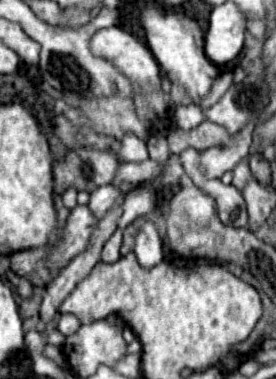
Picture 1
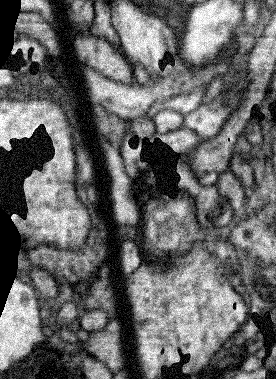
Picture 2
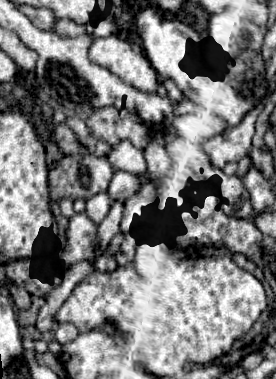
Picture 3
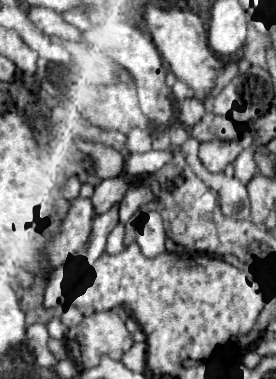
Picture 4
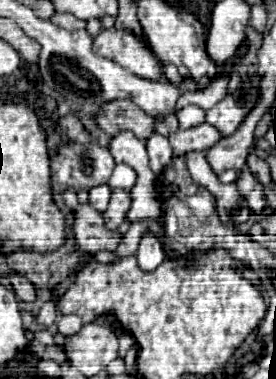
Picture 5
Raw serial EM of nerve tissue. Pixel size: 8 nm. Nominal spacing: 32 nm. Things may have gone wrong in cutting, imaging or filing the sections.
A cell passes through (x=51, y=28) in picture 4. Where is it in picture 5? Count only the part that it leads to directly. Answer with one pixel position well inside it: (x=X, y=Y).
(x=44, y=10)

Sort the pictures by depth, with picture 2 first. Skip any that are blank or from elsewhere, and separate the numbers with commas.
2, 5, 3, 1, 4

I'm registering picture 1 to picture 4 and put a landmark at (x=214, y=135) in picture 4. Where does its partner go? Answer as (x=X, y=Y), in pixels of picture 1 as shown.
(x=211, y=143)

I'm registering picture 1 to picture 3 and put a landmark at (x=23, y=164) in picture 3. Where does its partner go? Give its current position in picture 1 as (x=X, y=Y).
(x=26, y=156)

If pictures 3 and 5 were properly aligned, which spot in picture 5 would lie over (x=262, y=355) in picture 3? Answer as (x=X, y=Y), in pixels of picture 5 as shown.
(x=259, y=363)

